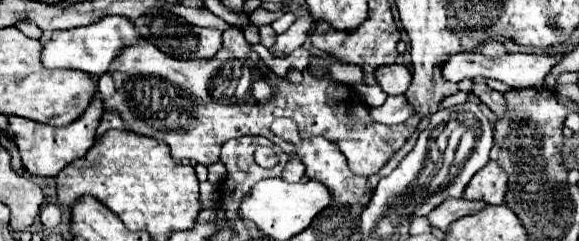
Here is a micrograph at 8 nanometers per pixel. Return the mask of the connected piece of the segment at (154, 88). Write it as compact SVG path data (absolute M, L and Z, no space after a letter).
M143 41L135 47L127 47L127 51L111 63L107 75L99 77L97 87L105 111L119 113L125 129L167 143L173 159L189 159L209 167L219 161L221 147L229 139L241 135L263 135L271 139L289 155L281 173L281 179L287 183L301 181L305 177L305 165L299 161L293 143L283 141L269 131L275 117L291 117L299 127L301 139L321 135L337 143L347 157L349 169L363 177L379 173L379 169L417 131L421 121L419 115L413 115L399 125L369 123L371 107L359 99L353 87L333 81L327 75L315 77L311 67L303 71L303 83L295 85L277 77L261 59L239 59L239 45L233 47L233 41L223 41L221 51L207 61L173 59L155 45Z

